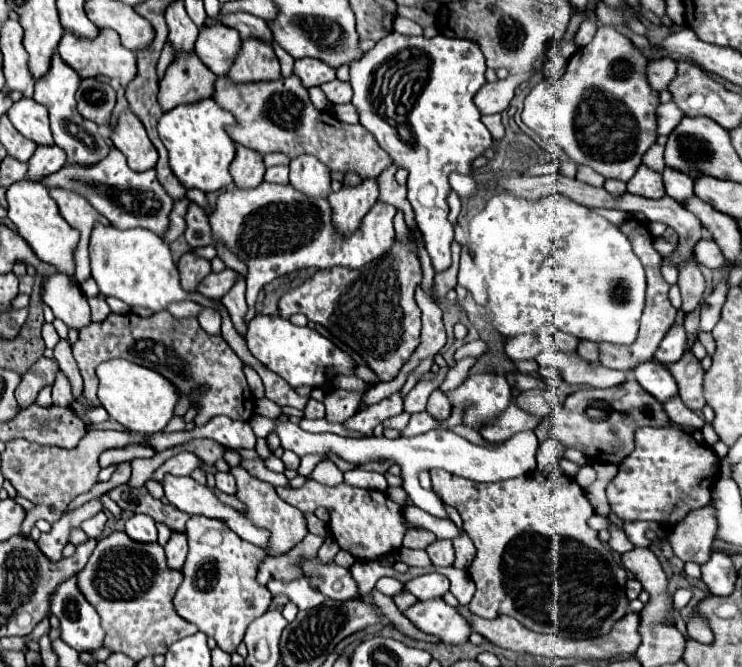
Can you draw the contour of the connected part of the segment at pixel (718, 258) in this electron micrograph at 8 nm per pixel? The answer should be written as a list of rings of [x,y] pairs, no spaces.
[[[701,239],[701,241],[695,245],[693,253],[695,253],[697,261],[699,261],[701,265],[709,267],[709,269],[719,269],[719,267],[725,265],[725,257],[723,257],[721,249],[717,247],[717,243],[715,243],[713,239],[711,239],[711,241]]]

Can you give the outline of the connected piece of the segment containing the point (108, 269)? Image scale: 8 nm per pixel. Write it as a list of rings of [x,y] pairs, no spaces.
[[[113,225],[93,227],[91,243],[91,275],[95,277],[101,293],[105,297],[117,297],[129,307],[145,307],[151,311],[165,311],[171,303],[191,300],[205,308],[216,309],[215,303],[199,293],[187,293],[179,283],[179,271],[171,257],[169,247],[161,237],[147,229],[127,229],[121,231]]]

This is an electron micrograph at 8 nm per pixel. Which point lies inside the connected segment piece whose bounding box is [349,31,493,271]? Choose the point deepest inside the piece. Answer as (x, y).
(429, 84)

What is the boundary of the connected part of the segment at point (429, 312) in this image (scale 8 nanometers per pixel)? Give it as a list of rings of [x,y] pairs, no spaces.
[[[417,287],[417,303],[423,311],[423,329],[421,329],[421,343],[415,349],[415,353],[411,355],[409,363],[401,369],[405,373],[411,373],[423,359],[427,359],[429,355],[435,355],[441,351],[441,347],[445,345],[445,327],[441,321],[441,309],[437,307],[437,303],[433,303],[433,299],[429,295],[423,295],[423,287]]]

